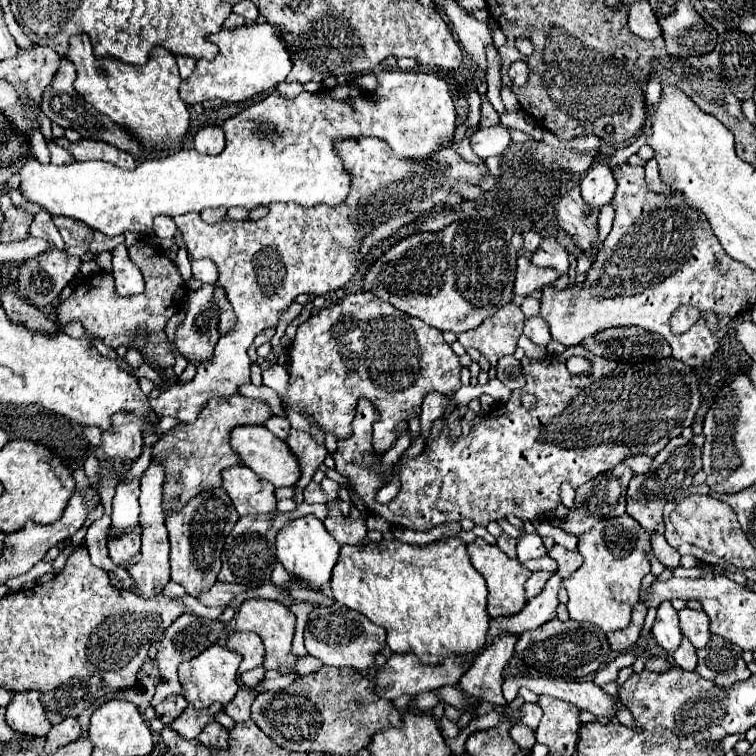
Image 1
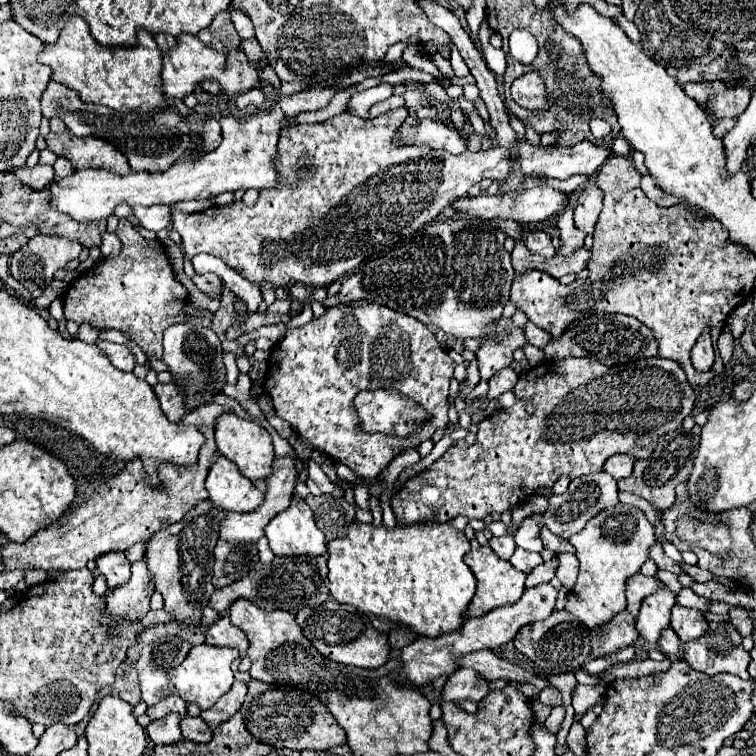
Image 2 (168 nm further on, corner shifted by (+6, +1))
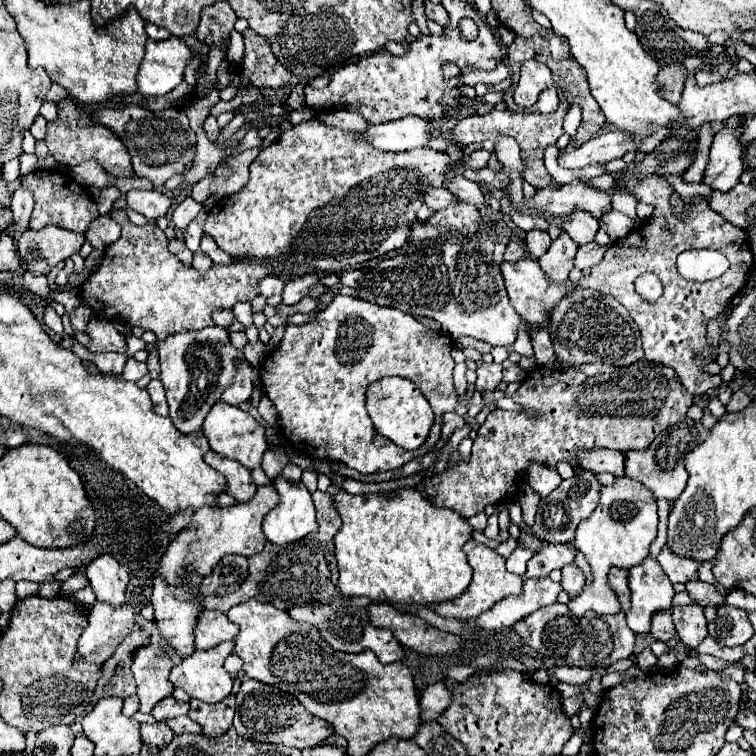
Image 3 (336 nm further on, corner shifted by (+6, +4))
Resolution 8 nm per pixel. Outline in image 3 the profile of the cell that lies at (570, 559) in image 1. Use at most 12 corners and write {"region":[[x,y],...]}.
{"region":[[575,563],[561,569],[563,591],[571,599],[583,591],[583,571]]}

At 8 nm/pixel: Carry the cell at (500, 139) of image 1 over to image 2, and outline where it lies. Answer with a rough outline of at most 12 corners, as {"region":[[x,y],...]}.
{"region":[[409,114],[401,144],[467,152],[469,142],[441,120]]}

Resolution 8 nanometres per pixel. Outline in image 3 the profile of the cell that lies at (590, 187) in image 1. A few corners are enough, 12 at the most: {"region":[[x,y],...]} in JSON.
{"region":[[585,211],[571,213],[563,231],[585,245],[595,239],[599,221]]}

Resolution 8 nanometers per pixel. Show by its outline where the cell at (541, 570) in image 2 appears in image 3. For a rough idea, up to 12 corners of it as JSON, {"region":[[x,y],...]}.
{"region":[[543,545],[525,577],[543,577],[573,563],[577,547]]}

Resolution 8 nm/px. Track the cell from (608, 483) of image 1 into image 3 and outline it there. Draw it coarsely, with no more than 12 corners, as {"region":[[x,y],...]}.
{"region":[[595,473],[565,479],[541,499],[531,527],[571,543],[599,501]]}

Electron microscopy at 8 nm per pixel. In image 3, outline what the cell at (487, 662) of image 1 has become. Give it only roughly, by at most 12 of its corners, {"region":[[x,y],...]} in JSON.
{"region":[[433,683],[419,695],[421,721],[437,719],[449,701],[445,683]]}

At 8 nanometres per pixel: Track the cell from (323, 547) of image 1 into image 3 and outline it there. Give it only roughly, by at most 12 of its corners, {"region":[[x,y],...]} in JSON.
{"region":[[301,481],[271,483],[279,503],[265,537],[285,545],[315,533],[315,507]]}

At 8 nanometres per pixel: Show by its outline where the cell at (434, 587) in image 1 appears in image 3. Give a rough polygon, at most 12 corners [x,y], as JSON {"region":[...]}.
{"region":[[413,487],[333,495],[339,591],[437,603],[469,521]]}

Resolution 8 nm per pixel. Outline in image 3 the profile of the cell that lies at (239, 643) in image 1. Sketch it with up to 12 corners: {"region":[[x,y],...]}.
{"region":[[203,609],[195,623],[195,647],[211,649],[237,635],[225,613]]}

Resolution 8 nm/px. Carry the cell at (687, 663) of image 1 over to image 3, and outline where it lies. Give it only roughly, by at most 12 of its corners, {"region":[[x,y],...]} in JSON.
{"region":[[669,609],[653,615],[651,635],[669,641],[677,635]]}

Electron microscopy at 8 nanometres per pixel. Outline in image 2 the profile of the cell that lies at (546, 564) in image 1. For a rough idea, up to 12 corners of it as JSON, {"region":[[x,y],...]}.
{"region":[[517,548],[511,564],[529,574],[543,562],[541,554]]}

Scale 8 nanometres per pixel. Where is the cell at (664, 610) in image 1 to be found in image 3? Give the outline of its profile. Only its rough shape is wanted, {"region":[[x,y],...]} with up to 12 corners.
{"region":[[653,557],[631,567],[627,625],[649,633],[673,583]]}

